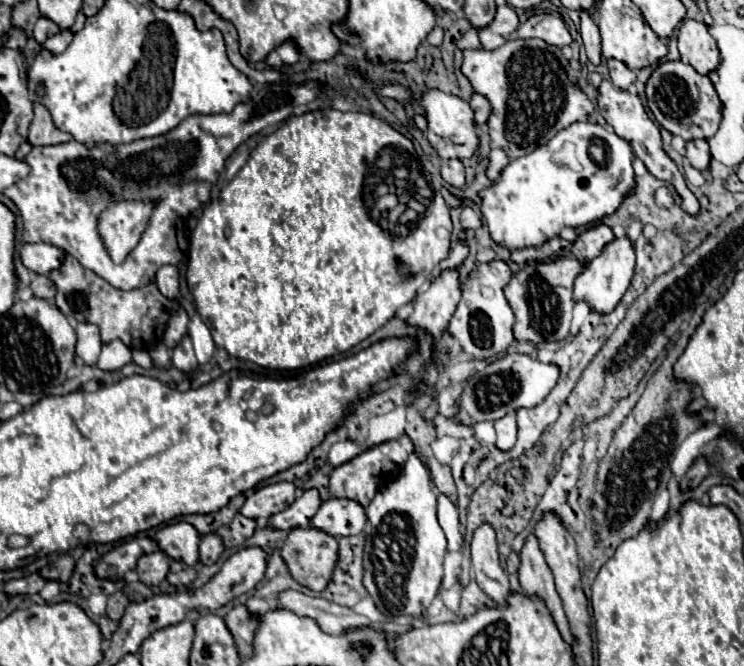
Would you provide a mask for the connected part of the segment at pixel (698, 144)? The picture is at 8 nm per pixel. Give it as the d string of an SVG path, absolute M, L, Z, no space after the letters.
M693 140L693 142L687 142L687 154L685 154L691 164L705 172L709 170L709 164L711 164L711 152L709 152L709 144L707 140Z

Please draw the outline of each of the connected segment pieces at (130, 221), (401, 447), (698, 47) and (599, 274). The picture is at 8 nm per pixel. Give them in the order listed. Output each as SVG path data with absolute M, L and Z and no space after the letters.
M117 200L99 214L97 232L115 264L123 264L139 244L157 200Z
M403 434L397 440L387 440L383 444L371 446L369 450L357 454L351 462L337 466L331 472L331 480L329 480L329 492L333 498L347 498L347 500L355 500L359 502L363 508L369 506L369 502L373 500L373 496L377 494L377 490L385 484L387 480L387 472L399 472L405 466L407 456L413 452L413 442L409 440L407 434Z
M683 20L679 26L679 52L699 74L709 74L719 68L721 54L717 40L709 34L705 22Z
M627 238L623 240L613 240L611 244L607 244L601 252L601 256L597 256L595 260L591 260L585 266L585 272L581 276L577 276L575 280L575 294L573 300L575 302L587 302L589 308L601 316L611 314L615 310L615 306L621 302L623 294L627 292L631 278L633 278L633 268L635 268L635 252L633 246L629 244Z

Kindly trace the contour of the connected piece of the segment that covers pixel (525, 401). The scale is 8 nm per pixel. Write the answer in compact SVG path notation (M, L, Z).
M507 354L505 358L481 368L481 374L475 372L465 380L463 392L457 398L455 420L463 426L475 428L481 422L495 422L519 408L533 408L557 384L557 376L559 372L551 364L541 364L537 358L523 354Z

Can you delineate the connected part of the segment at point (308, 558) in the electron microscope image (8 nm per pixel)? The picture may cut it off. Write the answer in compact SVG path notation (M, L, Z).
M293 528L281 548L281 558L285 560L291 576L313 592L323 592L329 586L337 566L337 554L337 540L333 536L325 536L325 532L317 532L315 528Z

